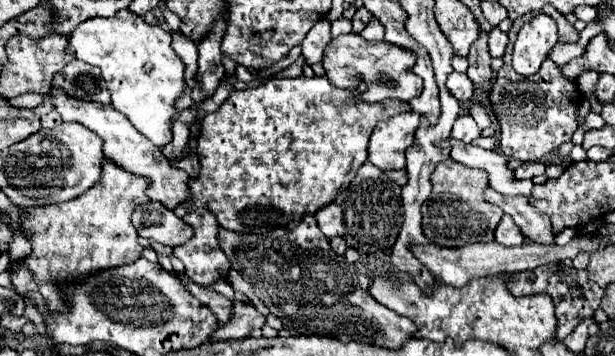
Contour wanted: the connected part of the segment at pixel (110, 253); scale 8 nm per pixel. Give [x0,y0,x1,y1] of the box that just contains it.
[22,160,150,314]

